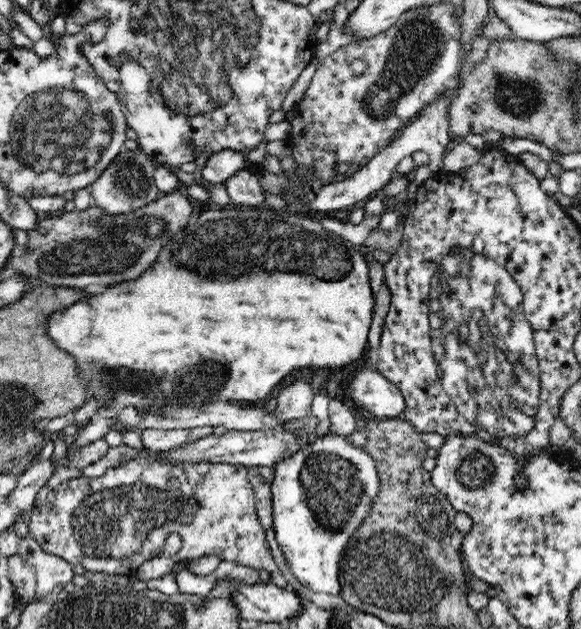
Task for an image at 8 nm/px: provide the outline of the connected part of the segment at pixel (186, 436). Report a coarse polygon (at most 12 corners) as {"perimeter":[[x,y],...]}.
{"perimeter":[[215,427],[140,431],[144,449],[168,452],[214,435]]}

